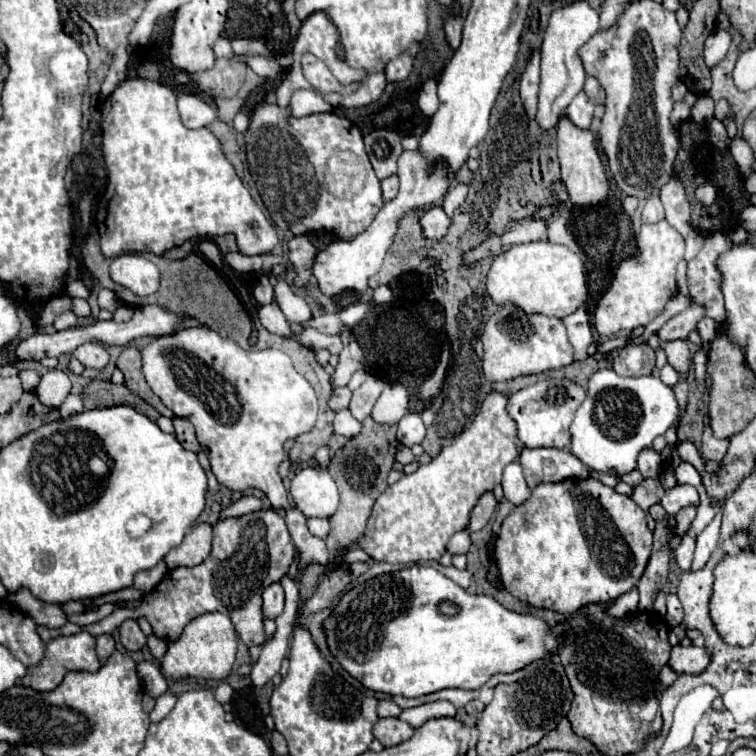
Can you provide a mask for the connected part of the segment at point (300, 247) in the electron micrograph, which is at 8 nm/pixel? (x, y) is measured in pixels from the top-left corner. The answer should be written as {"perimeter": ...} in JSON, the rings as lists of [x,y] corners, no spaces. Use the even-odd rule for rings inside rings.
{"perimeter":[[[294,235],[288,239],[288,261],[292,271],[296,273],[292,285],[304,289],[312,277],[312,265],[318,249],[306,235]]]}

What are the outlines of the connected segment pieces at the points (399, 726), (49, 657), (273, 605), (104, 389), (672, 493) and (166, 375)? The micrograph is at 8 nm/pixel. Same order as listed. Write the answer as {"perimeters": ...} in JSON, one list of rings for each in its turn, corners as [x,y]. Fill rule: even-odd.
{"perimeters":[[[[388,717],[388,719],[378,719],[374,725],[374,737],[384,745],[384,747],[392,747],[396,743],[408,741],[414,735],[414,729],[396,719],[396,717]]],[[[80,631],[76,635],[68,635],[68,637],[60,635],[60,637],[56,637],[56,639],[46,643],[42,661],[38,665],[28,667],[26,675],[22,679],[18,679],[18,681],[24,687],[32,687],[36,691],[52,691],[52,689],[56,689],[62,683],[66,671],[90,671],[90,673],[98,671],[100,669],[100,661],[96,657],[94,643],[96,643],[96,639],[90,633],[86,633],[86,631]]],[[[272,583],[266,591],[264,591],[264,617],[278,617],[284,609],[284,589],[280,583]]],[[[92,379],[92,383],[82,393],[82,399],[84,399],[84,407],[86,409],[92,409],[92,407],[112,407],[112,405],[124,403],[124,405],[136,405],[136,409],[140,413],[148,415],[152,421],[158,419],[158,411],[154,407],[150,407],[138,395],[134,397],[134,393],[128,391],[128,387],[116,385],[112,381]]],[[[676,485],[674,489],[666,491],[660,503],[668,515],[676,515],[682,507],[698,505],[698,491],[692,485]]],[[[200,325],[200,327],[188,327],[188,329],[182,329],[182,331],[176,331],[176,333],[172,333],[172,335],[160,335],[160,337],[156,337],[154,341],[150,341],[150,343],[142,349],[142,373],[144,373],[144,379],[146,379],[146,383],[150,385],[150,389],[162,399],[164,405],[166,405],[176,417],[184,417],[184,419],[188,419],[188,421],[194,425],[196,437],[198,437],[200,445],[208,447],[208,451],[210,451],[212,473],[216,475],[216,479],[218,479],[222,485],[226,485],[226,487],[232,489],[232,491],[260,489],[260,491],[264,491],[264,495],[270,499],[270,503],[272,503],[274,509],[286,509],[286,525],[288,525],[288,531],[290,531],[290,535],[292,535],[294,547],[300,551],[300,567],[304,567],[304,563],[328,563],[328,561],[330,561],[330,553],[328,553],[328,549],[326,549],[324,539],[318,539],[318,537],[310,535],[310,531],[308,531],[308,527],[306,527],[306,517],[300,515],[300,511],[296,511],[296,509],[288,503],[288,491],[286,491],[286,487],[282,485],[282,479],[280,479],[280,475],[278,475],[278,467],[280,467],[280,463],[286,459],[284,443],[286,443],[288,439],[298,437],[300,433],[310,431],[310,429],[314,427],[314,423],[316,423],[316,413],[318,413],[316,393],[314,393],[314,389],[310,387],[310,383],[292,367],[290,357],[288,357],[284,351],[280,351],[280,349],[246,351],[246,349],[242,349],[234,339],[224,337],[224,335],[220,335],[220,333],[212,331],[212,329],[208,329],[206,325]]]]}

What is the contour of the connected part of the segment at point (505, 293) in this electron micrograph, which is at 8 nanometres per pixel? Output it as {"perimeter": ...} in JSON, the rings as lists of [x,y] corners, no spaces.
{"perimeter":[[[550,241],[516,245],[492,261],[492,267],[486,275],[486,291],[496,305],[512,303],[524,313],[540,313],[564,319],[564,315],[570,315],[576,311],[576,307],[586,303],[588,287],[584,261],[568,247],[554,245]]]}

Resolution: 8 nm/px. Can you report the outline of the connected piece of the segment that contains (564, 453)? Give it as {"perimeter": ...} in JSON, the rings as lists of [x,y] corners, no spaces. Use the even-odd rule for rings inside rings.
{"perimeter":[[[522,449],[520,465],[530,489],[542,481],[572,479],[572,475],[580,479],[580,475],[588,475],[588,467],[568,449]]]}

